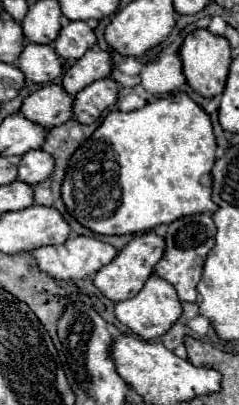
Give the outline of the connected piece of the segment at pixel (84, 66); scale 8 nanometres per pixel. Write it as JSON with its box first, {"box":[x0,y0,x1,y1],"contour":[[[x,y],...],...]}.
{"box":[61,50,111,96],"contour":[[[87,50],[63,76],[61,86],[67,94],[75,96],[79,90],[95,80],[107,78],[111,72],[111,56],[101,50]]]}

